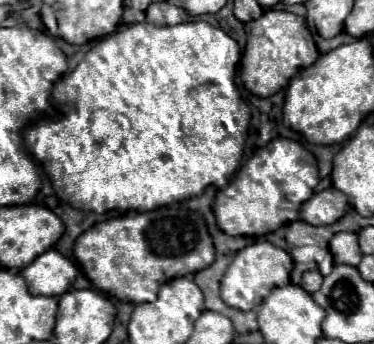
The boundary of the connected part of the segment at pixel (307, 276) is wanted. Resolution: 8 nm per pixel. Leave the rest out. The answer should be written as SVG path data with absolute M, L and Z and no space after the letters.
M316 270L316 272L304 272L300 286L302 286L306 292L314 294L314 292L322 286L322 274L320 274L318 270Z

